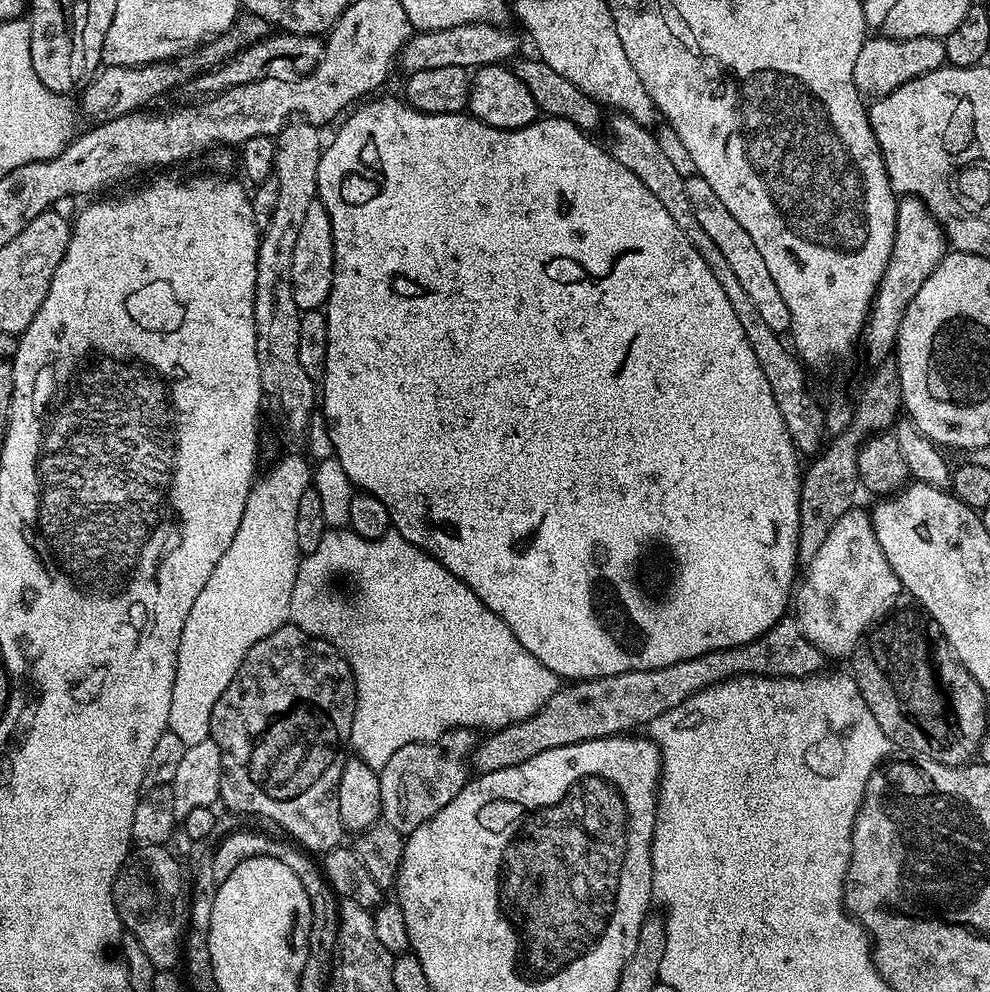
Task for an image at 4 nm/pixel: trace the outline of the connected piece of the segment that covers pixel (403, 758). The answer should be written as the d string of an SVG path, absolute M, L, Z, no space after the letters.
M452 728L436 740L402 746L402 750L398 750L398 754L394 754L390 762L379 769L383 823L407 834L418 830L422 822L434 818L442 806L454 802L470 779L470 757L477 743L478 736L473 729Z

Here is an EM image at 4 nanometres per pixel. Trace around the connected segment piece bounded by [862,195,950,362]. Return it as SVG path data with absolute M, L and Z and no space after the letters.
M901 195L896 201L896 229L894 246L890 250L890 262L882 274L882 282L872 299L872 310L862 333L863 347L868 347L868 356L873 362L887 361L893 355L902 318L908 304L918 294L922 282L934 274L934 266L948 255L950 245L944 228L930 214L930 210L917 196Z

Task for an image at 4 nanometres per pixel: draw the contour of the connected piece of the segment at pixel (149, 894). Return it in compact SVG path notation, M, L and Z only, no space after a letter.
M163 844L133 847L112 887L112 901L116 903L121 925L127 935L138 938L158 970L172 970L181 963L186 937L186 884L184 888L180 864L168 850Z

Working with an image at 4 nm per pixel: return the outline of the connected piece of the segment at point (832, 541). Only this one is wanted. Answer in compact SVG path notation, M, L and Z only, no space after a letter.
M854 506L836 521L818 548L818 553L806 566L805 572L806 578L804 582L801 581L794 598L796 619L803 636L825 657L831 659L845 659L852 655L868 628L895 607L895 600L902 592L899 578L878 546L871 515L865 509L860 509L860 506Z

